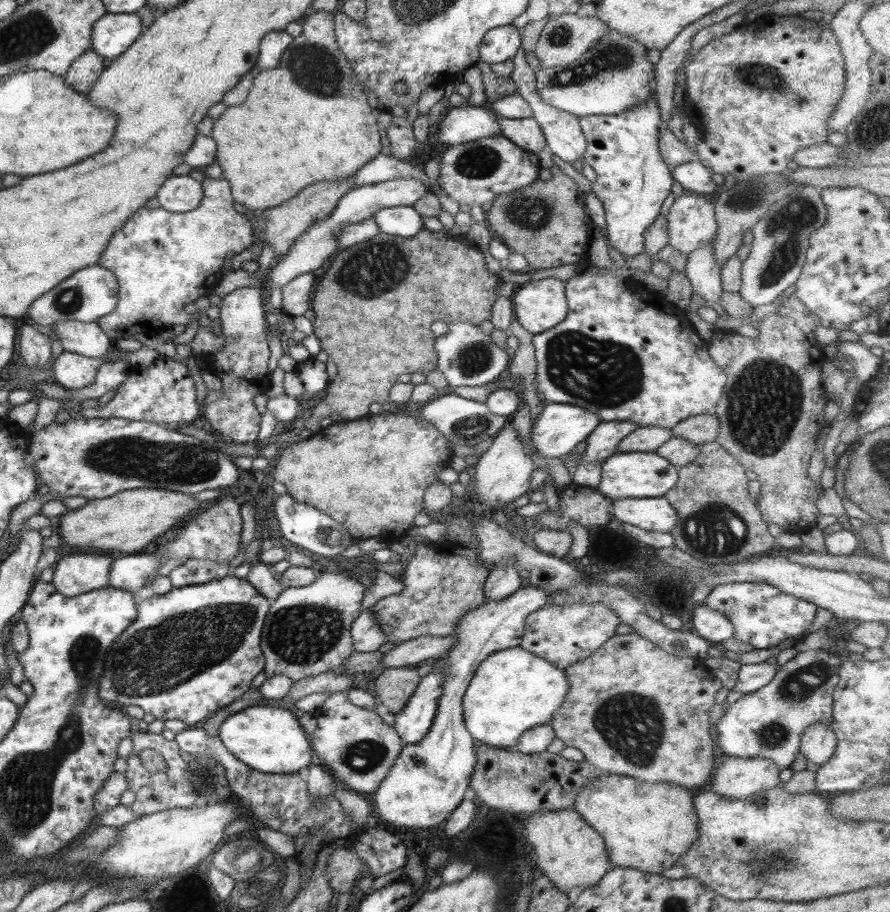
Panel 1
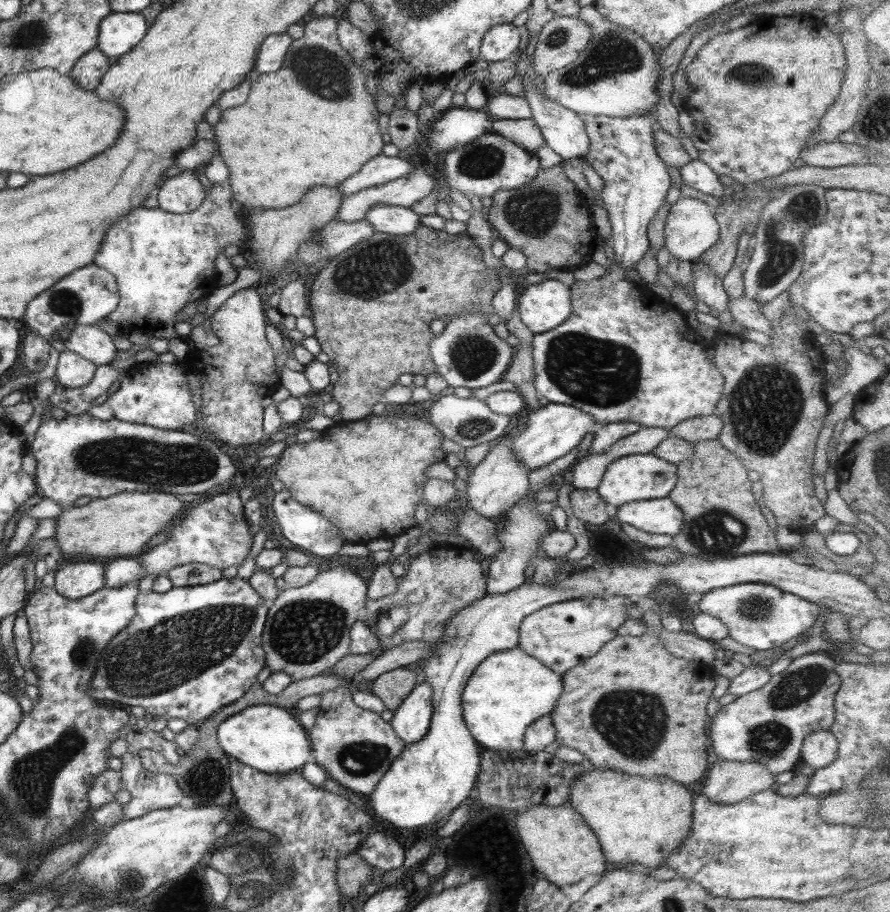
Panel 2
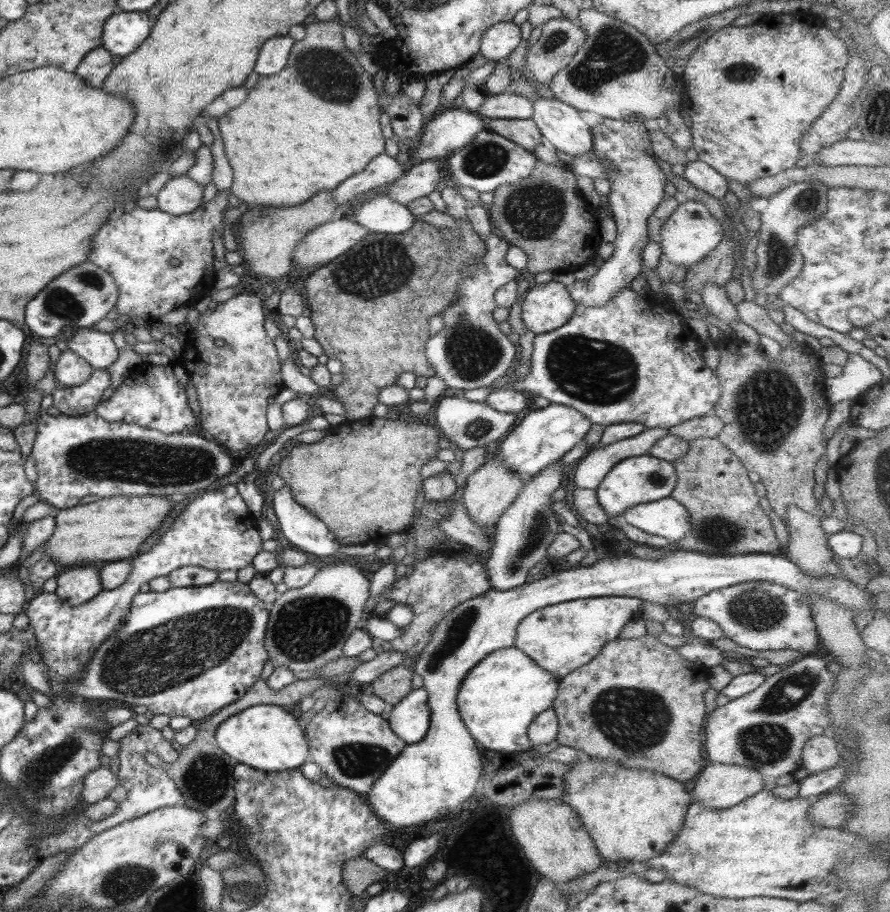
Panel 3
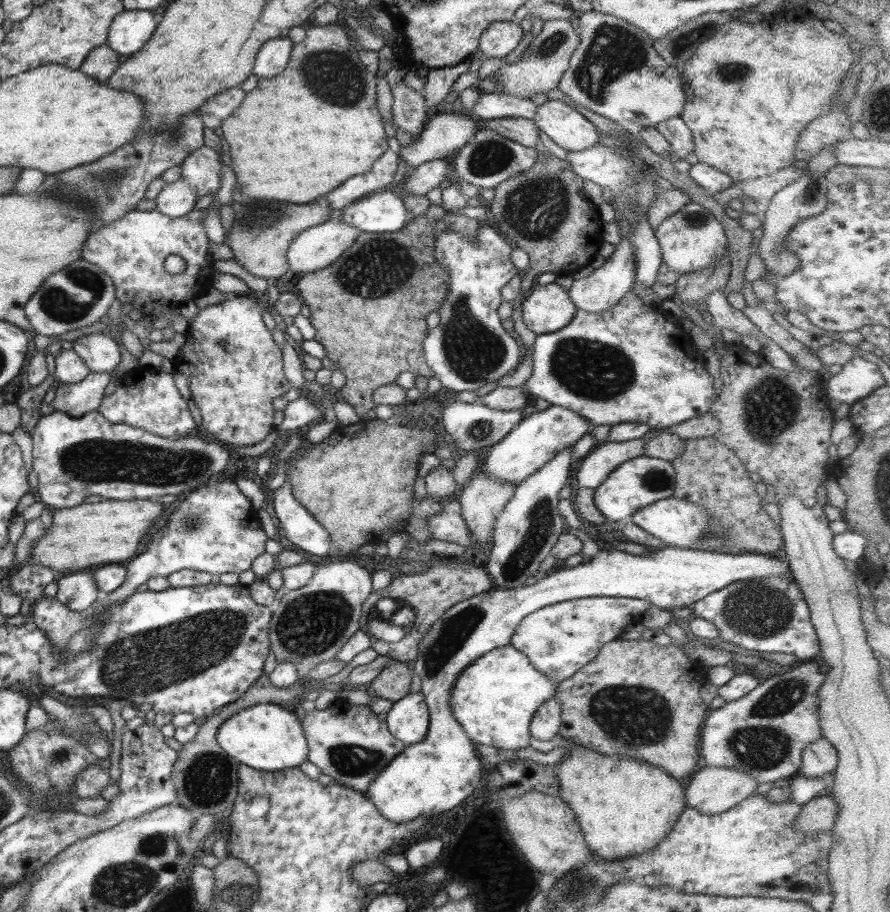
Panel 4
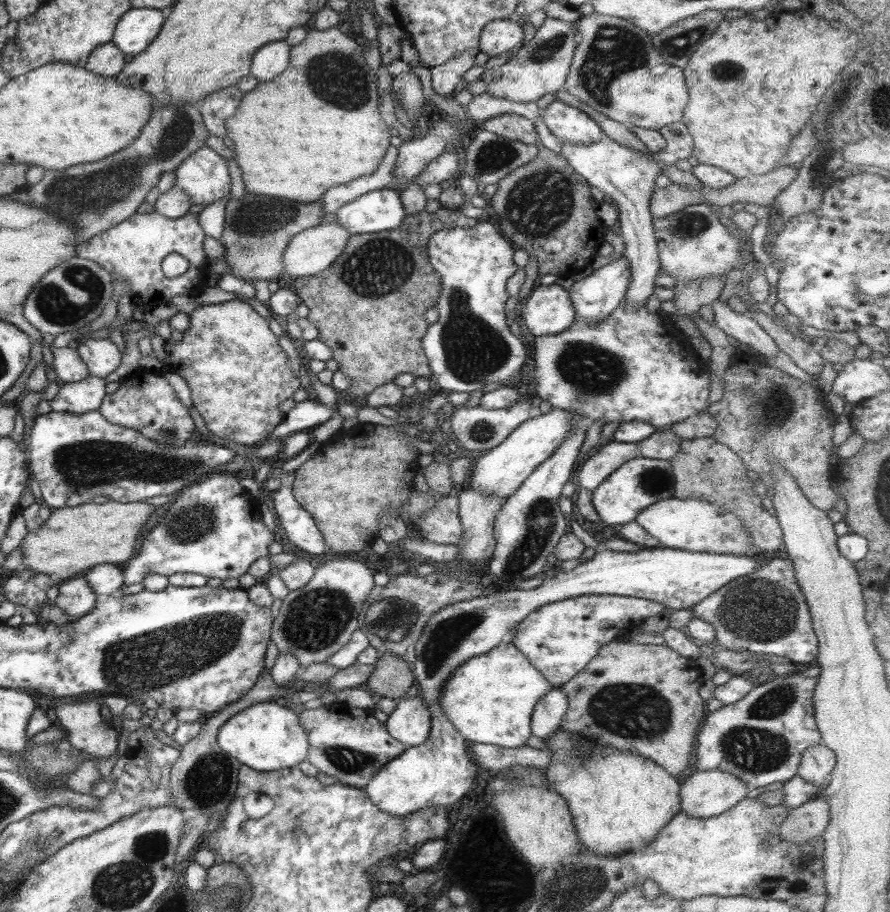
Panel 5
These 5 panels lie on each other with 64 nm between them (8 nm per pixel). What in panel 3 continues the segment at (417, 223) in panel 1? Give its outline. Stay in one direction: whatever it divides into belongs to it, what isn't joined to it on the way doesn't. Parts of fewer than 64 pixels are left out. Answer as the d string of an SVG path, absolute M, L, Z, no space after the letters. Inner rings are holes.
M387 195L364 199L361 205L347 212L347 219L361 224L371 233L399 234L409 231L415 217L405 205Z

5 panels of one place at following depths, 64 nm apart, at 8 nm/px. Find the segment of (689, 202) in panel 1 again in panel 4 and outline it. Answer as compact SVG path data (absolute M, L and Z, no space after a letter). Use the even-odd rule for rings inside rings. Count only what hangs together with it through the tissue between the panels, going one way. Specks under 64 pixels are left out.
M697 203L685 204L681 210L665 218L655 229L654 235L661 251L663 264L666 264L667 268L678 277L689 272L699 272L701 268L711 266L717 258L728 254L727 237L723 227Z

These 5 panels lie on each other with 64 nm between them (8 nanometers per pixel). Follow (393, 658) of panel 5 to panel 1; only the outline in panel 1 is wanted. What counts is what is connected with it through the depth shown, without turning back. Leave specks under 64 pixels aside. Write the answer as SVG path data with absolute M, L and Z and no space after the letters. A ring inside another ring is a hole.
M408 667L387 668L372 677L373 695L383 710L396 715L403 709L407 699L413 695L420 677L416 670Z

